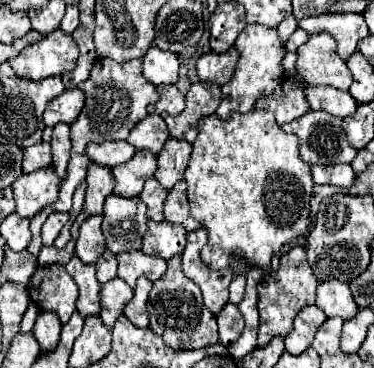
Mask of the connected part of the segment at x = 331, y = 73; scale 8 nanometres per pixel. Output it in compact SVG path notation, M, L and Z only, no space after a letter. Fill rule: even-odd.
M328 33L310 35L308 43L296 49L296 69L306 85L330 85L348 91L352 73L336 55L336 41Z

